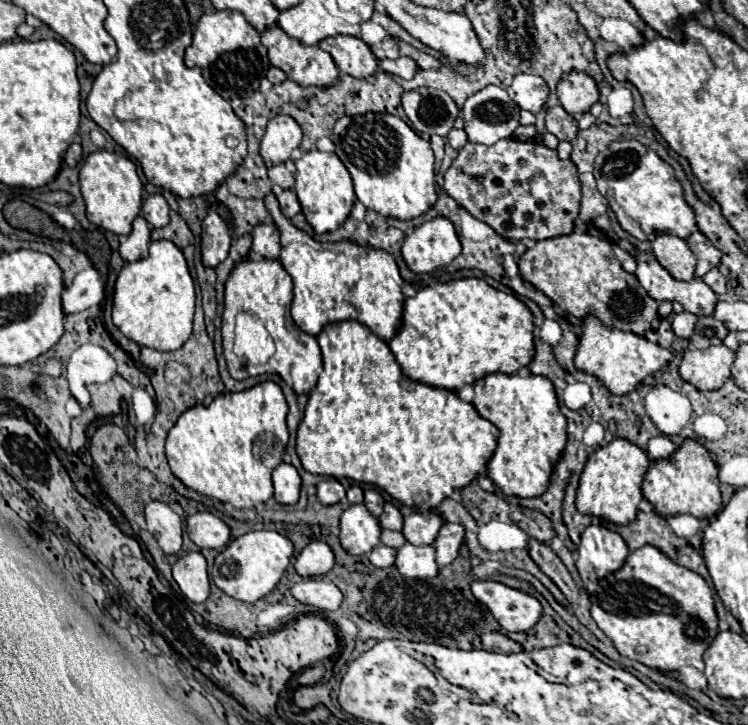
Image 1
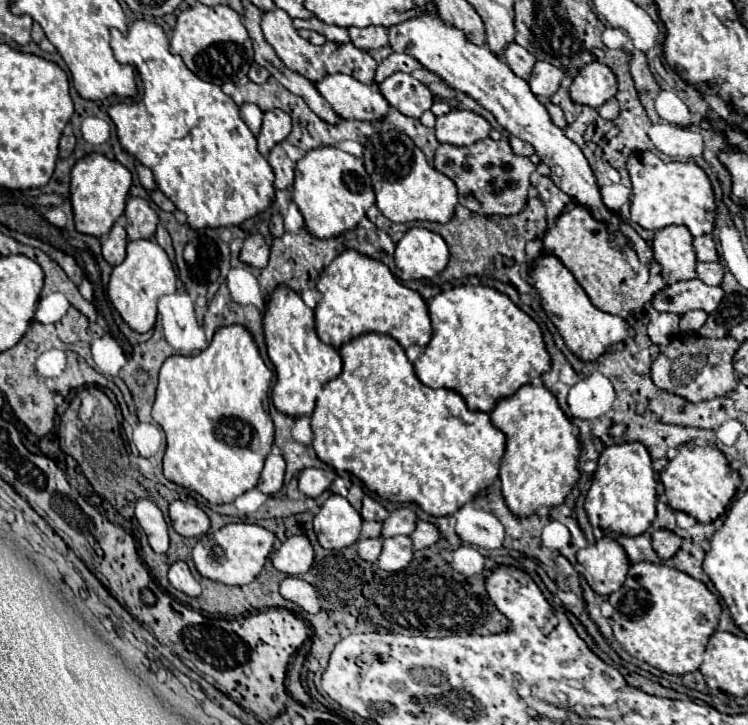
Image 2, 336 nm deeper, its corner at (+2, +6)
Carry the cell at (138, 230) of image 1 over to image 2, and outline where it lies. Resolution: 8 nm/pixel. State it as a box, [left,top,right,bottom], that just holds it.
[102,222,128,266]

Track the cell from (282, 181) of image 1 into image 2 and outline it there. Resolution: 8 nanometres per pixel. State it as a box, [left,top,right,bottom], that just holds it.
[268,144,294,190]

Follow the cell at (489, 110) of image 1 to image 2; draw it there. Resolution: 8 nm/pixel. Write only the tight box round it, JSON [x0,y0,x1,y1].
[436,110,490,146]

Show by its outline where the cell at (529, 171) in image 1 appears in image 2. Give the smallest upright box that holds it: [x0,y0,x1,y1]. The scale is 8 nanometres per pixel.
[434,138,536,216]

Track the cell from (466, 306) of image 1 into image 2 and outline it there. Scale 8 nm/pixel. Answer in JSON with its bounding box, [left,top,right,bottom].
[414,286,552,412]

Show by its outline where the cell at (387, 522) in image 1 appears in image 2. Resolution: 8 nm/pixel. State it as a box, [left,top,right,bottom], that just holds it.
[360,496,388,522]

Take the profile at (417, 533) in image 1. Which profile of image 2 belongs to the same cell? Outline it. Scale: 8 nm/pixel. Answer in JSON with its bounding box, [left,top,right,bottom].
[380,508,418,538]

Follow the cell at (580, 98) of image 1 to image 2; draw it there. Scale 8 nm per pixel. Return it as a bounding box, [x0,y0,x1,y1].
[570,62,618,108]

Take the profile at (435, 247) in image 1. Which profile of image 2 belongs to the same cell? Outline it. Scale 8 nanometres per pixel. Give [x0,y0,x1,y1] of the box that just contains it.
[394,228,448,280]

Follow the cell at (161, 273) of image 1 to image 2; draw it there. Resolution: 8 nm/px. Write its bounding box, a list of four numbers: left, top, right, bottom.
[108,240,176,332]

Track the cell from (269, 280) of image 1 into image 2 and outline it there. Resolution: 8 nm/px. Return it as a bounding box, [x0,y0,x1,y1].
[264,288,342,416]

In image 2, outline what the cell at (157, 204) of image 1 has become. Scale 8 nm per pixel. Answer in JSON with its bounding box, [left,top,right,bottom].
[126,198,158,240]

